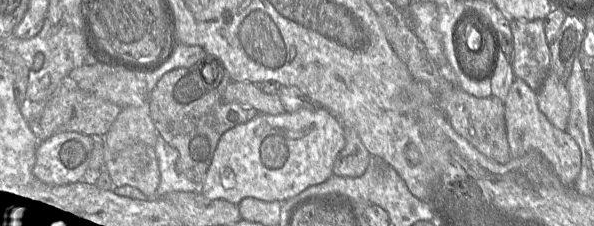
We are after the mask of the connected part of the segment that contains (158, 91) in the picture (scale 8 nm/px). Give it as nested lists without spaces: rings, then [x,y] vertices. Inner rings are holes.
[[[207,55],[191,67],[165,73],[149,94],[147,108],[159,136],[179,152],[177,172],[198,187],[203,184],[221,136],[259,114],[252,107],[224,102],[223,94],[230,82],[221,61]]]

